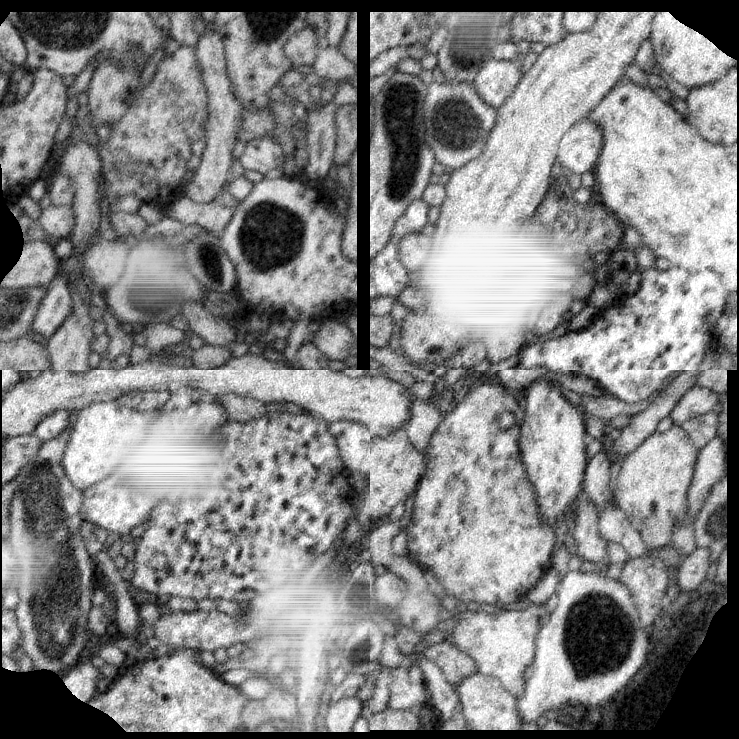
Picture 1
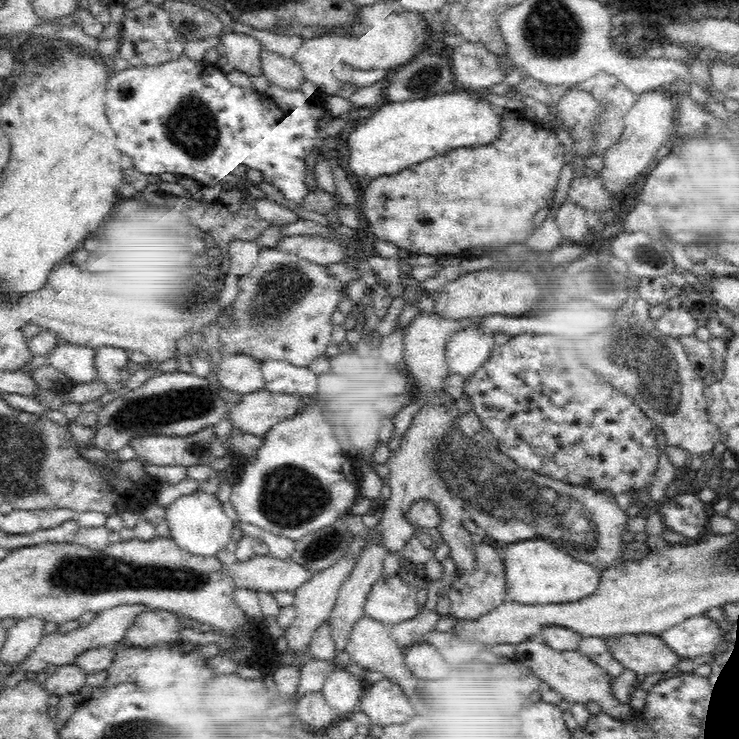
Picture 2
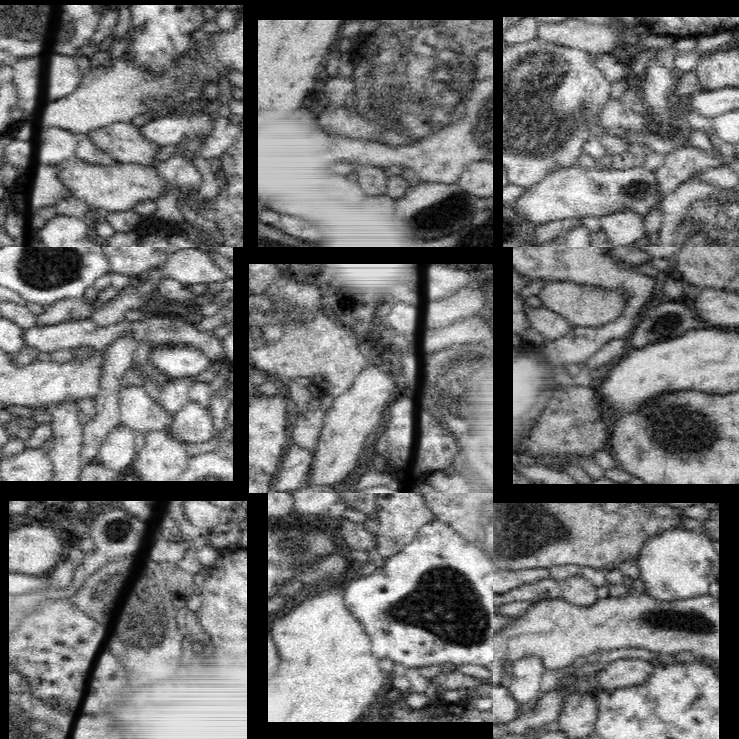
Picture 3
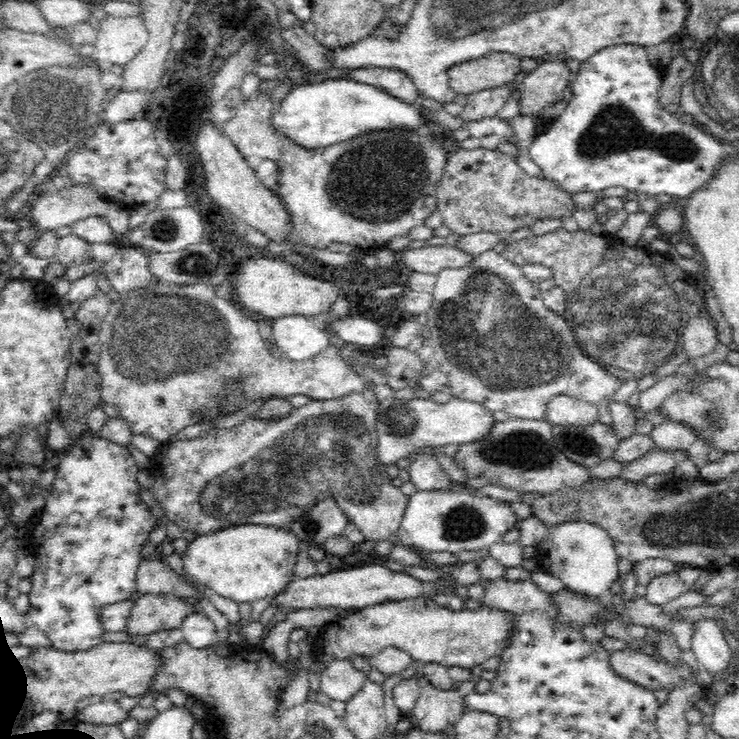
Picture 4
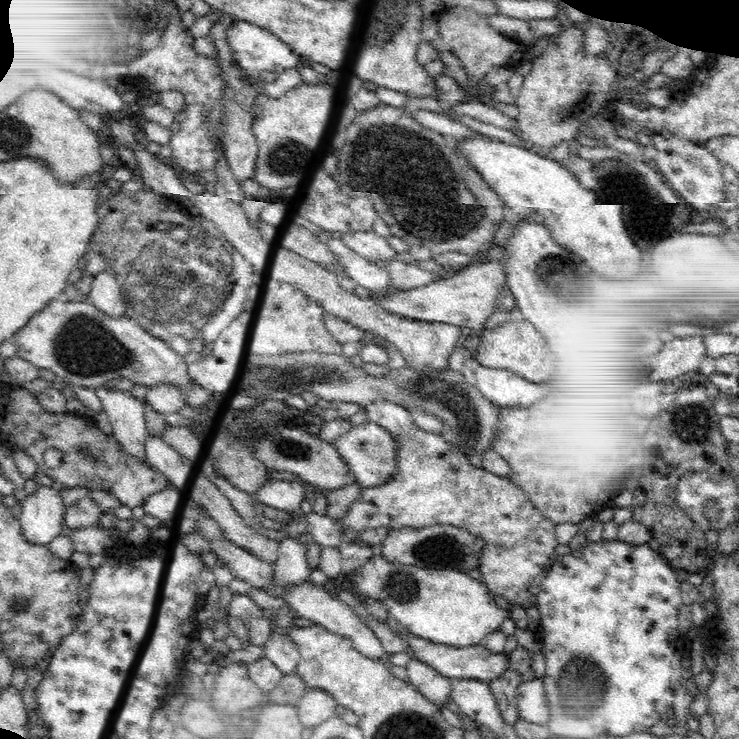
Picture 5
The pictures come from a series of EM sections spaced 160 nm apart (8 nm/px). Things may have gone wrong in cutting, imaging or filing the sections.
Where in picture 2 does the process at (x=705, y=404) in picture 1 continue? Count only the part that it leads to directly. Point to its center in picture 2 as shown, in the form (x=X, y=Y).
(x=286, y=73)

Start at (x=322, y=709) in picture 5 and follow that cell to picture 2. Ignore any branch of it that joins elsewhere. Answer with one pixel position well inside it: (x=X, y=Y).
(x=425, y=661)

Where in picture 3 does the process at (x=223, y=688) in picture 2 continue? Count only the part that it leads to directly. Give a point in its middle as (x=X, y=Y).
(x=28, y=472)

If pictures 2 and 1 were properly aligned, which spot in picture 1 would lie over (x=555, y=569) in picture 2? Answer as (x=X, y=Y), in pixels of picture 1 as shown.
(x=111, y=443)

